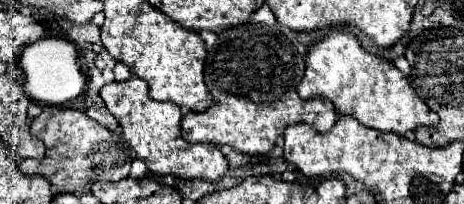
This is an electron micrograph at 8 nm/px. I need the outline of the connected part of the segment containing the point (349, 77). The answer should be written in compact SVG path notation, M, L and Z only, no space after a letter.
M331 32L325 36L307 52L305 64L305 76L297 88L303 100L323 96L333 102L341 116L353 116L367 128L393 132L397 136L405 136L417 130L417 126L435 128L439 124L439 116L417 98L407 78L387 60L365 52L349 32Z

